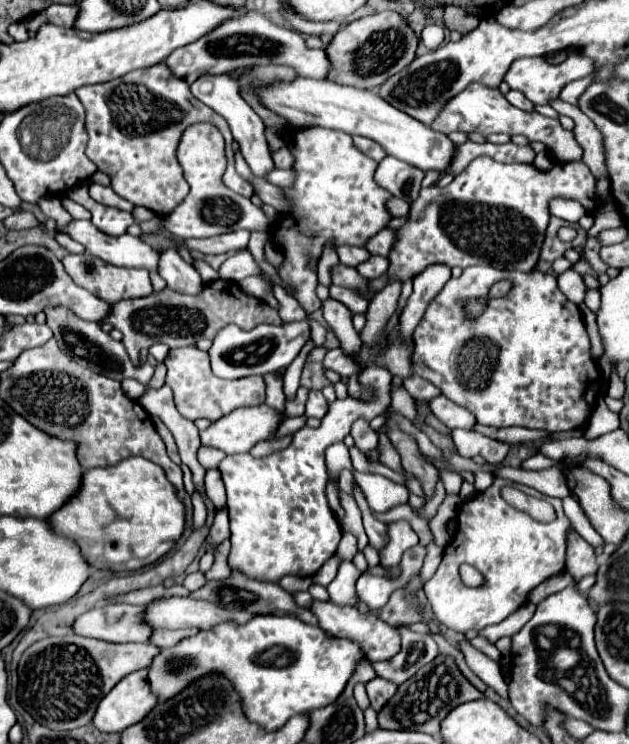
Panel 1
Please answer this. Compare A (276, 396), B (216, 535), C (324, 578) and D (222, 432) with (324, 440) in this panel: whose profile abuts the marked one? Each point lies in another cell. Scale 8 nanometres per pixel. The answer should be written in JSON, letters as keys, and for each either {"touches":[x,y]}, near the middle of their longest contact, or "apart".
{"A":"apart","B":{"touches":[228,522]},"C":{"touches":[322,565]},"D":{"touches":[238,453]}}

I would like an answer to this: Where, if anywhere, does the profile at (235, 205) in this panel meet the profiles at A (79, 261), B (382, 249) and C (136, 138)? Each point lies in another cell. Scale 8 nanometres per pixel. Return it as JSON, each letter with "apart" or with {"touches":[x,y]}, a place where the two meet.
{"A":"apart","B":"apart","C":{"touches":[181,164]}}

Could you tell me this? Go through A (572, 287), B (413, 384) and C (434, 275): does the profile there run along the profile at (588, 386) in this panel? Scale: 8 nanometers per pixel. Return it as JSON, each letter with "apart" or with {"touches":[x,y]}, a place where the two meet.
{"A":{"touches":[564,293]},"B":{"touches":[428,381]},"C":{"touches":[429,304]}}

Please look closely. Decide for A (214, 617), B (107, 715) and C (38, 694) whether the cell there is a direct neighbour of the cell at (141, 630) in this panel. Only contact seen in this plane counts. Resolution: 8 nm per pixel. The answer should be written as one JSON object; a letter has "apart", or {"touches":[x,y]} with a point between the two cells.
{"A":{"touches":[146,621]},"B":"apart","C":{"touches":[108,641]}}

